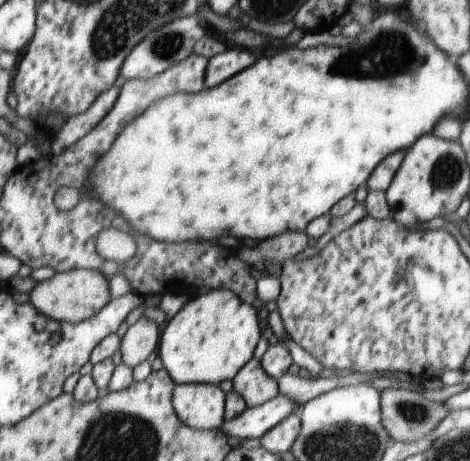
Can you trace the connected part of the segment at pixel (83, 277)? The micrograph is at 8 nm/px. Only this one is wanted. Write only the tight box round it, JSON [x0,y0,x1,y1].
[29,268,113,323]

